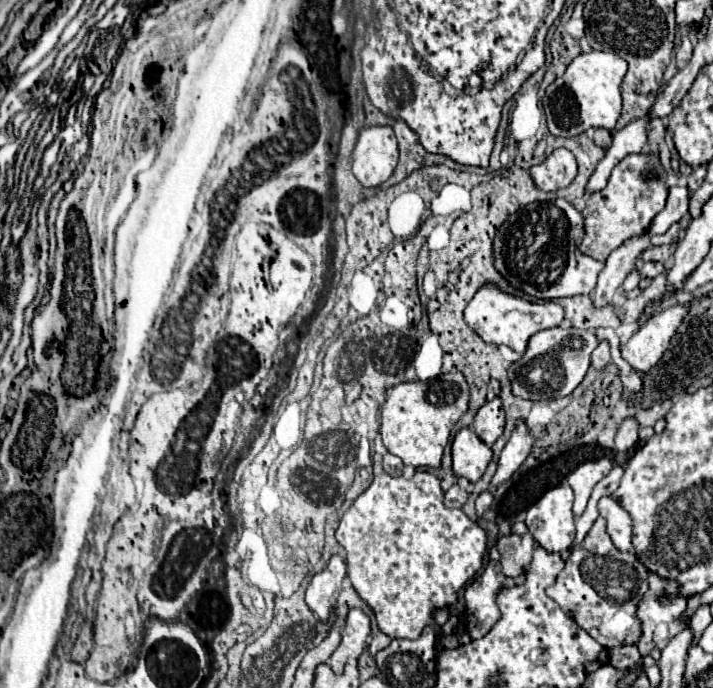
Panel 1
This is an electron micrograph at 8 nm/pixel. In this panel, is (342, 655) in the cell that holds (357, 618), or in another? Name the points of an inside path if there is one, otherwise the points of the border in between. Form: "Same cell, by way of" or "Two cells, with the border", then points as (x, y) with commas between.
Same cell, by way of (359, 640)

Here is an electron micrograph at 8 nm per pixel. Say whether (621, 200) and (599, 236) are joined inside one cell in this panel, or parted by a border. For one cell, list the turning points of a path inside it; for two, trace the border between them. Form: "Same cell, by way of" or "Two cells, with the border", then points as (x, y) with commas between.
Same cell, by way of (613, 220)

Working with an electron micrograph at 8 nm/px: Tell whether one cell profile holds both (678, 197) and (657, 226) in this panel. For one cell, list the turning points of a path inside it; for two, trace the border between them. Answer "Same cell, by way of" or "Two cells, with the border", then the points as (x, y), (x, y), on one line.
Same cell, by way of (669, 212)

